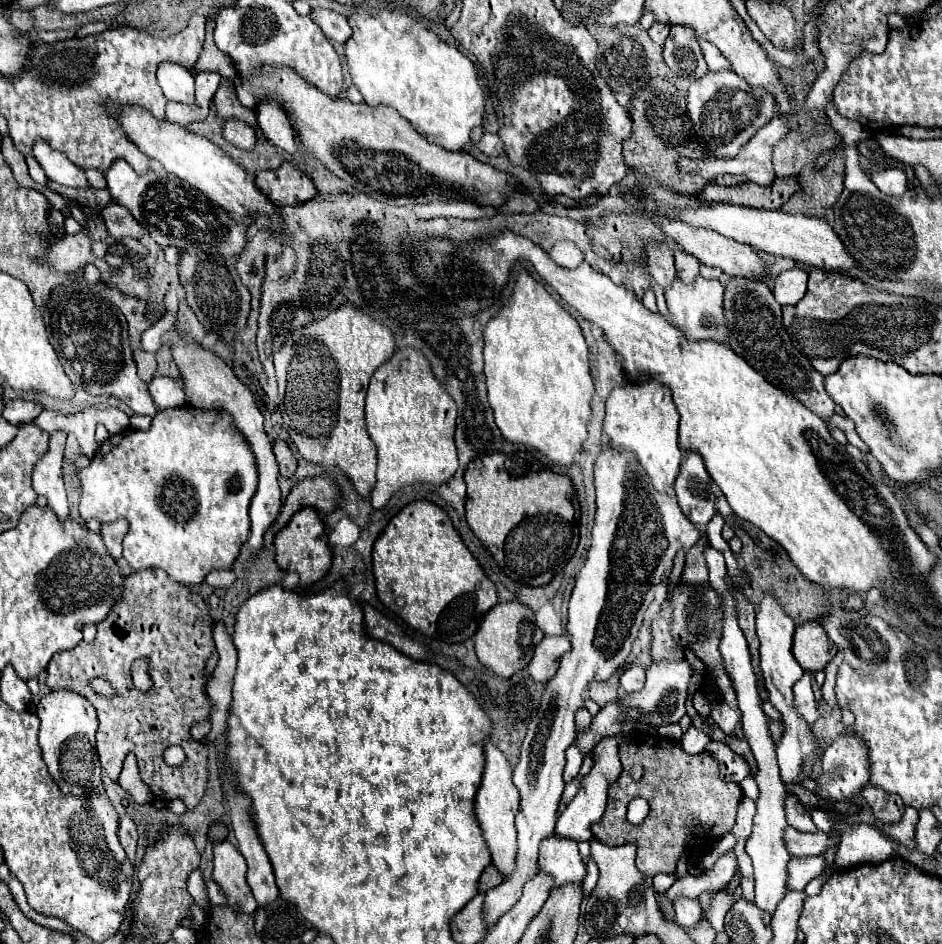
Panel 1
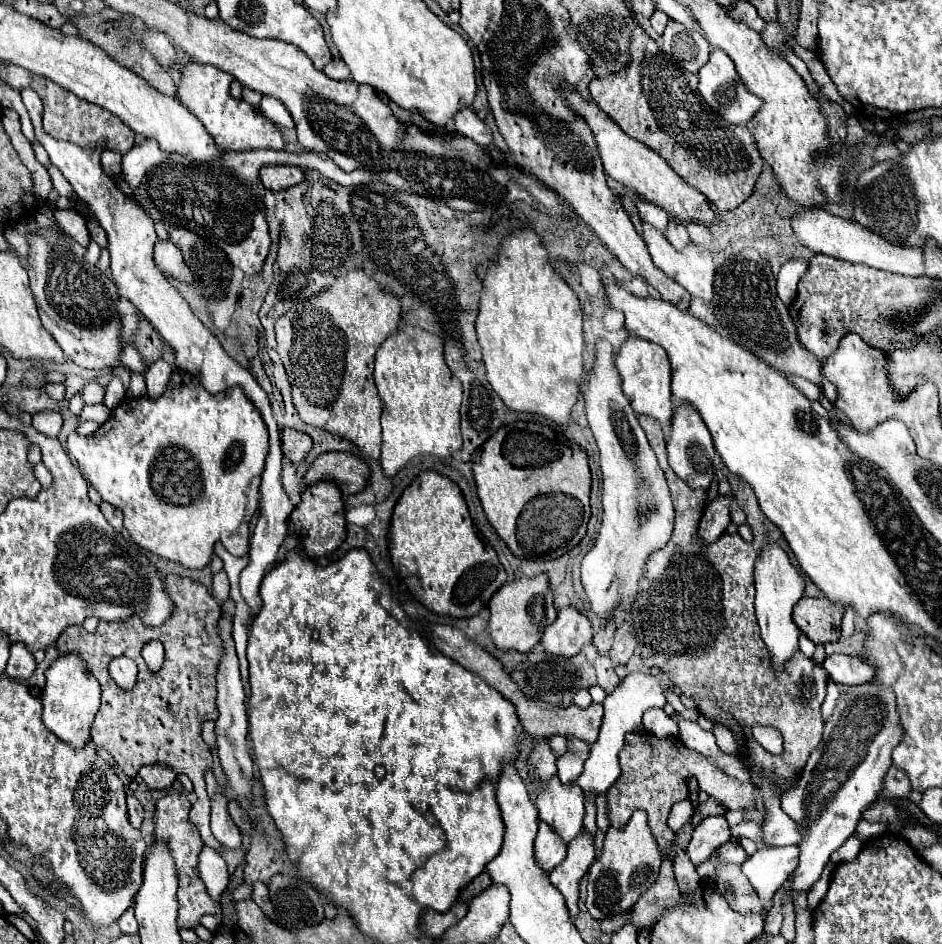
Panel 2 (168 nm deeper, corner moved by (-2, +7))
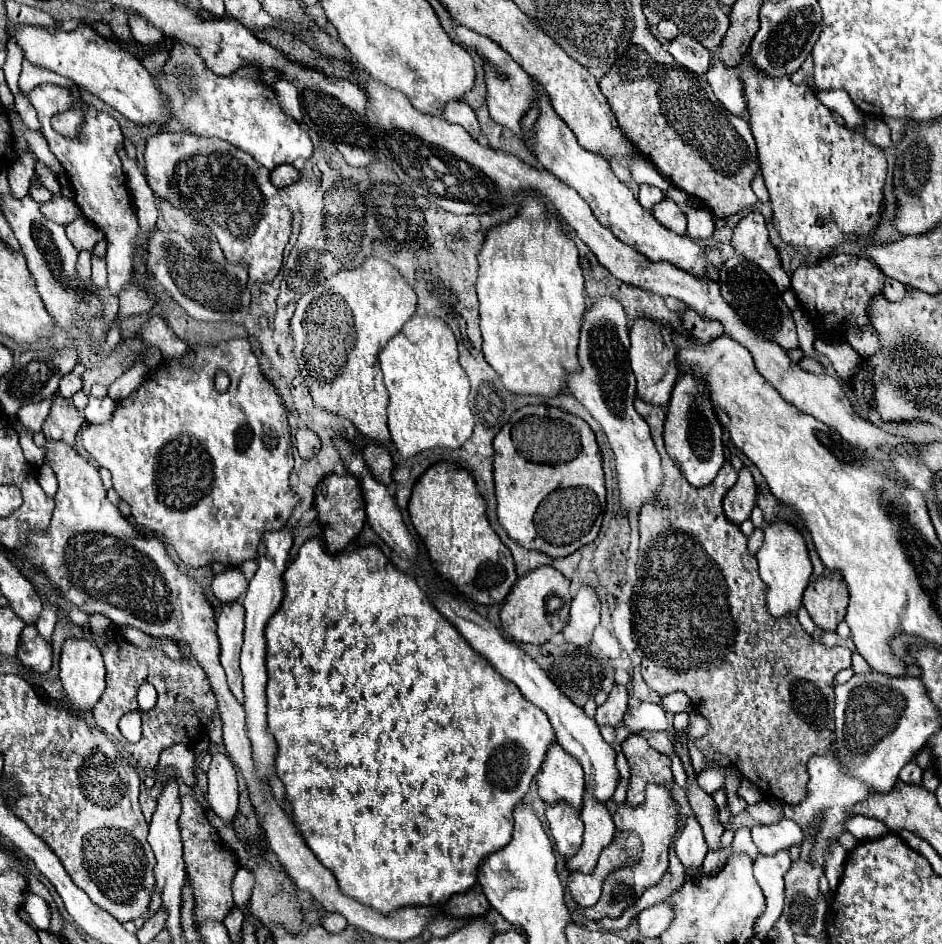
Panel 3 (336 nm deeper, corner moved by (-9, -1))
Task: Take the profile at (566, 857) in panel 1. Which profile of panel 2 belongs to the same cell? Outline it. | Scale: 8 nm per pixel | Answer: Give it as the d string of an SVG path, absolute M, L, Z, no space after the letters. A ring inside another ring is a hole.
M555 776L555 782L551 782L543 794L539 794L535 804L539 818L549 824L565 844L573 842L581 834L585 802L583 794L575 790L575 784L563 786Z

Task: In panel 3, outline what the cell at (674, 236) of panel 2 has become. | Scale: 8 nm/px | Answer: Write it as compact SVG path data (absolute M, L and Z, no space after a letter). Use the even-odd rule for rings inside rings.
M664 198L662 202L658 202L654 206L652 214L662 226L666 226L666 228L670 228L670 230L674 230L678 234L686 232L686 216L682 214L682 210L672 200Z

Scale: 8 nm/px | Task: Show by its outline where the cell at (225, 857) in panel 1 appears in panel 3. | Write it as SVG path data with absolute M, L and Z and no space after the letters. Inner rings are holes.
M214 750L212 754L208 768L208 802L220 818L232 824L238 810L238 786L234 762L224 750Z

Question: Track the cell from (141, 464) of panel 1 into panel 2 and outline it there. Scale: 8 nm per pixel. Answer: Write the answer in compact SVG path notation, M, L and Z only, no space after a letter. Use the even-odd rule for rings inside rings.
M177 370L173 374L167 390L161 394L159 400L151 402L149 398L139 398L139 400L137 398L125 398L113 410L111 418L95 434L91 434L87 440L73 432L67 440L67 450L69 450L69 456L73 458L73 462L79 466L81 474L101 494L101 498L123 512L125 528L127 528L131 540L139 548L143 548L147 552L153 552L153 554L157 554L165 560L179 562L185 568L199 570L199 568L205 568L211 562L213 544L217 544L217 542L221 542L225 546L225 550L233 556L245 556L249 552L249 522L257 512L257 496L259 496L263 462L265 462L265 456L267 456L267 440L269 440L267 438L267 428L263 426L263 420L259 418L259 412L255 410L255 406L251 406L251 402L247 402L243 390L231 388L231 390L225 390L225 392L219 392L219 394L209 394L207 390L203 390L203 386L199 386L199 382L195 382L195 378Z

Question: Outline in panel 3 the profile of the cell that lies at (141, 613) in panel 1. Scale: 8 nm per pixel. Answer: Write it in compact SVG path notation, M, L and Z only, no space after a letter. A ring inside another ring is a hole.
M110 626L110 630L102 636L92 636L92 632L84 632L84 636L96 640L106 664L106 692L102 694L92 712L96 718L96 726L110 738L116 738L124 746L124 750L136 758L136 764L140 764L140 768L154 768L158 764L160 752L168 746L190 746L192 742L200 740L206 730L206 724L210 722L210 716L218 712L206 672L202 670L202 666L198 666L198 662L194 662L194 656L190 654L190 650L186 650L186 646L178 644L184 652L184 660L174 662L156 648L142 650L130 644L114 626ZM144 682L150 682L158 690L158 702L152 710L140 712L142 738L136 744L128 744L118 730L118 722L124 714L138 710L136 692Z

